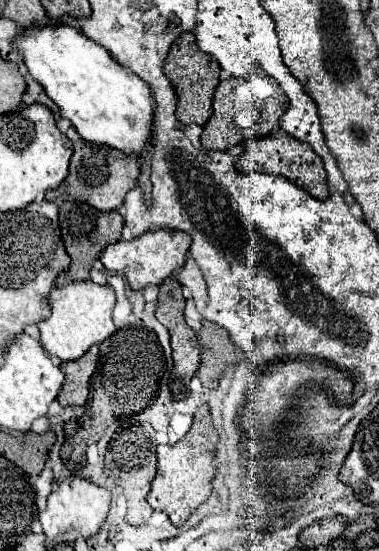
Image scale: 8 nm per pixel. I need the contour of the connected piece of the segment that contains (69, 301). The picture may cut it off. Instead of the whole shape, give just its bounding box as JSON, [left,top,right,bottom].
[39,281,115,361]

